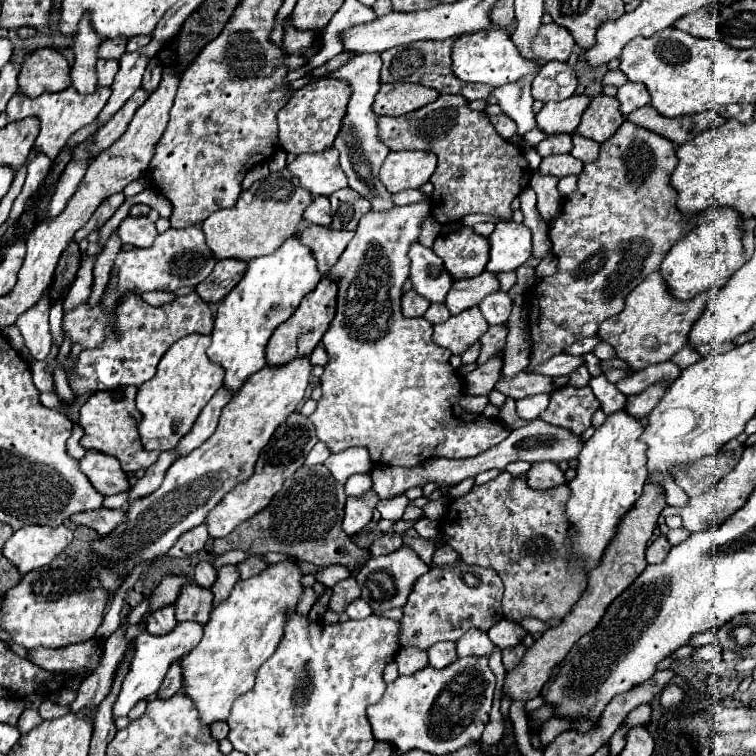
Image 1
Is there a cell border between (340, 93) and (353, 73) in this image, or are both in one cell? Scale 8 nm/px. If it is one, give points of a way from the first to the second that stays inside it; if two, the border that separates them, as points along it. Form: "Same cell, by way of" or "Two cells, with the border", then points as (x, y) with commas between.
Two cells, with the border (329, 78), (345, 79), (352, 86), (352, 96), (350, 97), (346, 117), (344, 117), (342, 129), (340, 129), (333, 146)

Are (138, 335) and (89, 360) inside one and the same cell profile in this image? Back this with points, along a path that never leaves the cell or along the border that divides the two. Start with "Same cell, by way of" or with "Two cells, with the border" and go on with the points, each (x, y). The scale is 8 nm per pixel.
Same cell, by way of (124, 345), (106, 352)

